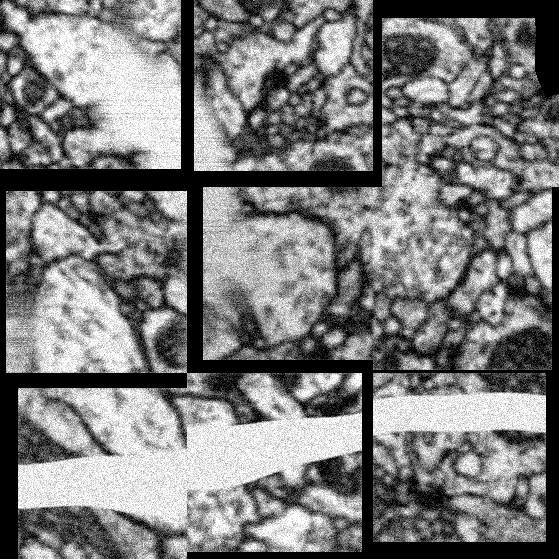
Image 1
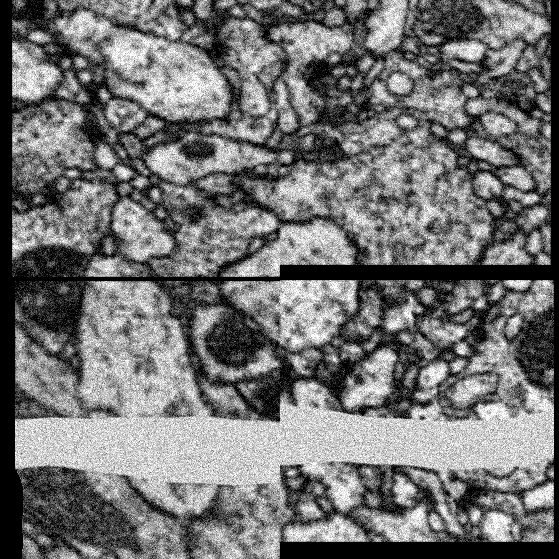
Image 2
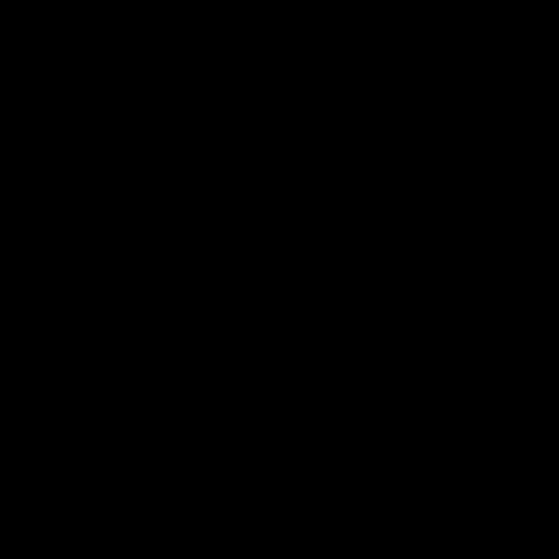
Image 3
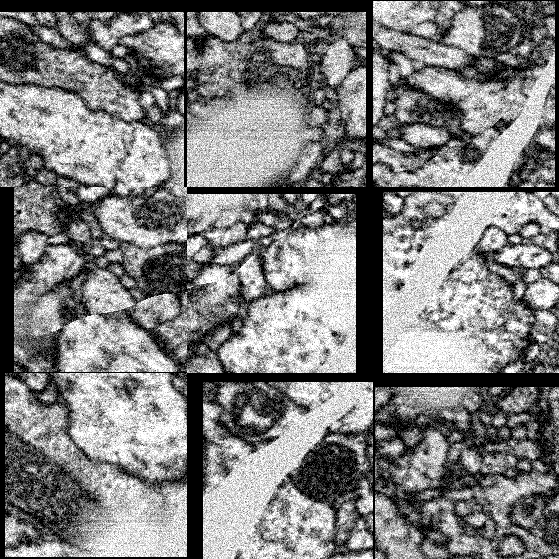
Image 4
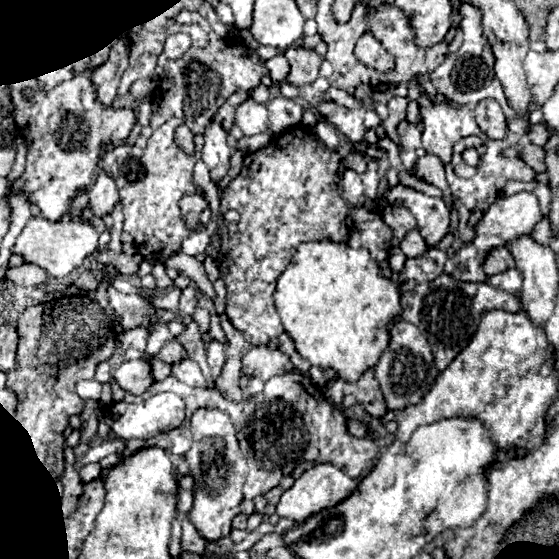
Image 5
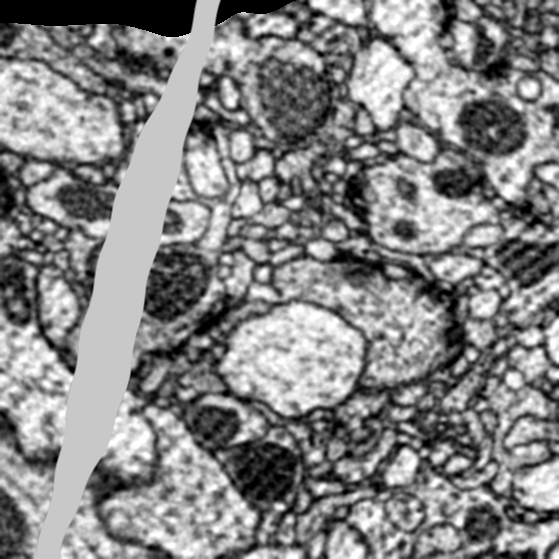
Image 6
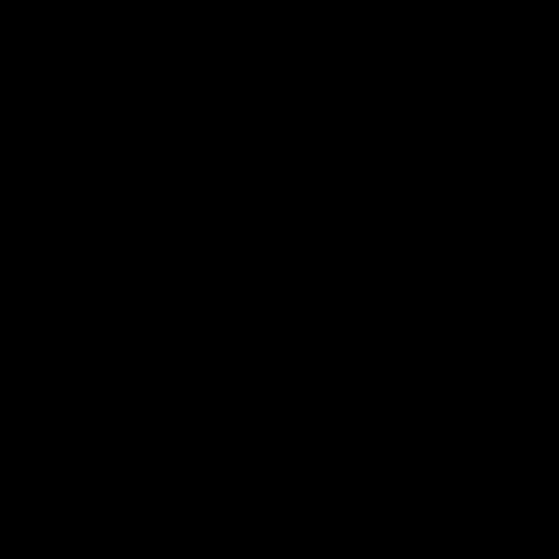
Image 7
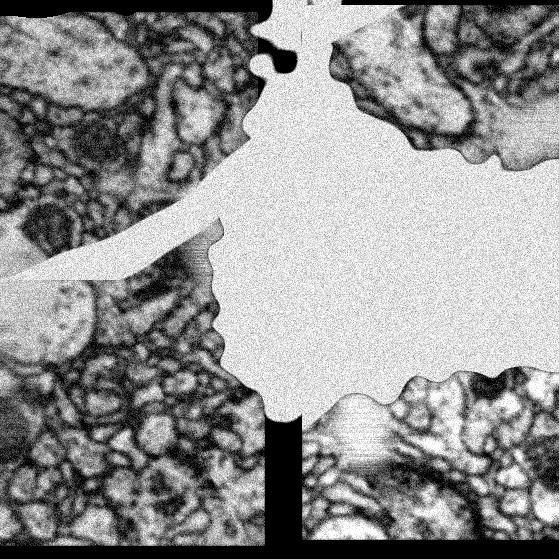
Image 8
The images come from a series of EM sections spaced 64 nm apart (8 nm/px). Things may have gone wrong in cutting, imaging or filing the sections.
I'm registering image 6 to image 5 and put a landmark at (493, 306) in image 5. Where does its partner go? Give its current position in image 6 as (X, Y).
(269, 518)

